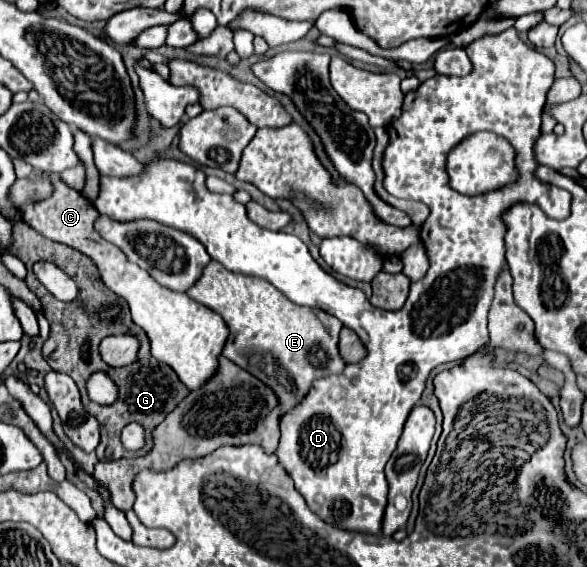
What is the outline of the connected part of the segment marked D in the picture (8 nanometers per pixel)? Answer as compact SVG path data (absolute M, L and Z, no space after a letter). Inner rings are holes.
M507 29L499 35L481 37L475 43L467 45L465 51L473 63L469 75L435 75L423 81L415 91L405 95L401 117L387 127L391 141L383 155L385 189L401 199L423 201L431 209L427 221L421 225L421 241L425 243L431 267L421 281L411 285L405 305L397 311L373 307L361 289L347 287L345 283L337 281L333 275L323 271L299 237L287 235L283 231L275 233L263 229L247 217L245 205L237 203L231 195L209 193L205 187L205 173L197 165L187 165L163 157L145 165L147 171L139 177L101 177L101 193L95 199L97 211L109 215L111 219L117 219L119 223L151 219L193 235L197 241L205 245L207 253L229 271L267 279L293 303L305 307L319 307L335 315L345 327L353 329L359 335L359 339L369 351L367 357L355 365L349 365L339 375L329 375L313 383L309 395L281 421L283 427L277 449L279 463L283 465L283 469L289 471L289 477L295 481L295 489L303 495L309 509L331 527L343 531L357 531L369 535L381 533L381 519L387 505L389 489L383 467L395 451L409 411L413 409L413 405L417 405L425 389L425 379L437 365L461 361L463 357L471 355L489 341L487 311L493 301L495 281L505 267L505 211L517 203L531 203L539 205L549 217L557 220L567 219L571 215L571 193L561 187L543 183L535 177L535 169L539 167L539 163L535 163L533 147L541 133L541 111L545 105L545 95L553 83L555 63L543 53L537 53L533 47L523 43L515 29ZM463 131L493 131L509 139L509 143L515 147L519 155L519 179L515 183L509 183L501 189L483 195L469 197L455 193L449 185L447 155L451 147L463 141Z

